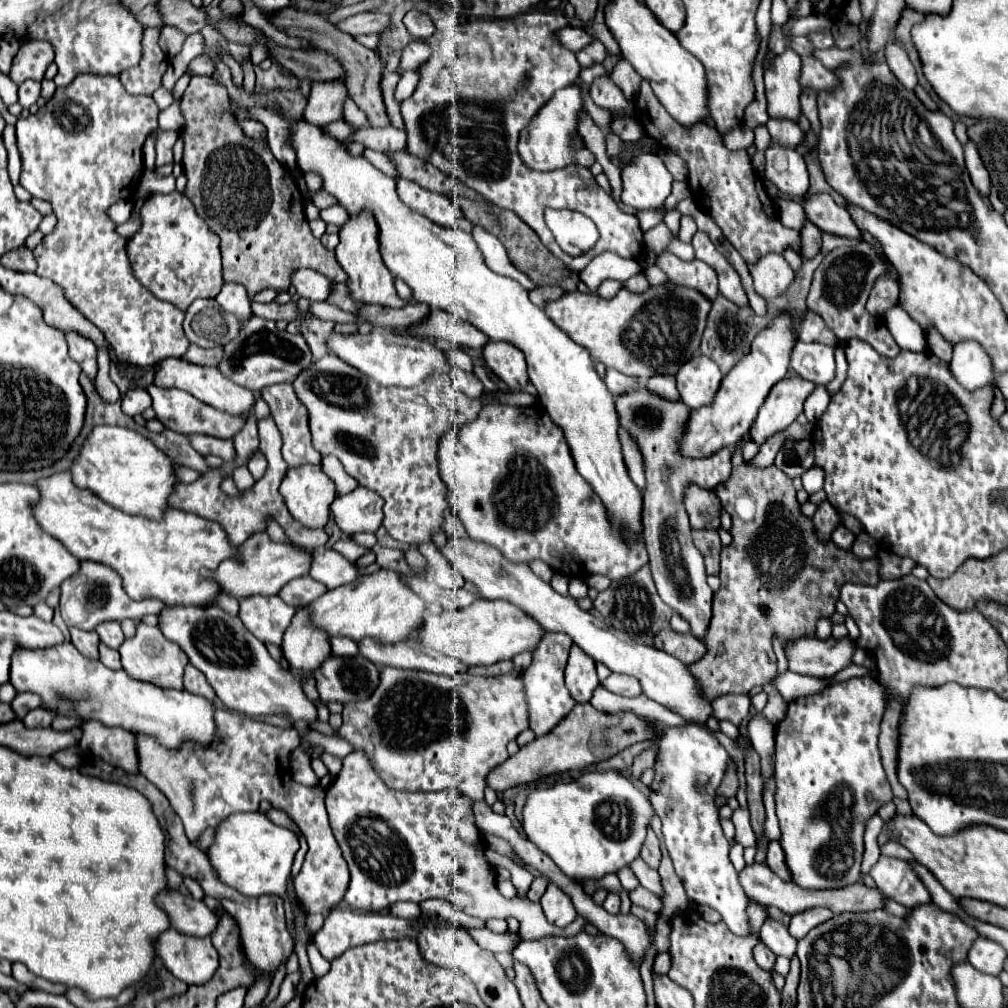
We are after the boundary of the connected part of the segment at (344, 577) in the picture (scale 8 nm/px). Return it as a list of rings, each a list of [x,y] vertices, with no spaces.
[[[327,549],[327,551],[313,551],[313,567],[309,575],[327,585],[327,589],[335,589],[341,585],[349,585],[361,577],[357,565],[345,559],[341,553]]]

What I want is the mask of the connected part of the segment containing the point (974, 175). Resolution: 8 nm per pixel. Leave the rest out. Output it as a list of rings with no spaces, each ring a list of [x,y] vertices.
[[[967,141],[965,143],[965,165],[967,165],[967,171],[971,175],[971,181],[973,185],[977,187],[977,191],[987,197],[989,193],[989,173],[977,153],[977,145],[973,145],[973,141]]]

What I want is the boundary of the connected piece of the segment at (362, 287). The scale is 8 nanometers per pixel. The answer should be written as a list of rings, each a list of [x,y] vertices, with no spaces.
[[[361,213],[359,217],[351,217],[341,229],[339,229],[339,245],[335,247],[335,257],[341,269],[347,273],[347,289],[357,303],[377,303],[383,307],[403,307],[407,301],[401,299],[393,287],[393,275],[385,267],[381,253],[379,253],[379,241],[377,241],[377,225],[373,223],[373,217],[369,213]]]

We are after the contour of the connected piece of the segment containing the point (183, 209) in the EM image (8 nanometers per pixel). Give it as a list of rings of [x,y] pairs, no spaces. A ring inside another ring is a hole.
[[[155,193],[145,199],[143,207],[139,209],[139,229],[135,235],[127,239],[127,257],[133,269],[133,275],[137,281],[151,291],[157,299],[173,303],[181,311],[187,311],[187,307],[197,297],[215,297],[223,285],[221,279],[221,253],[219,253],[219,237],[197,217],[197,209],[193,209],[193,203],[183,193]]]

